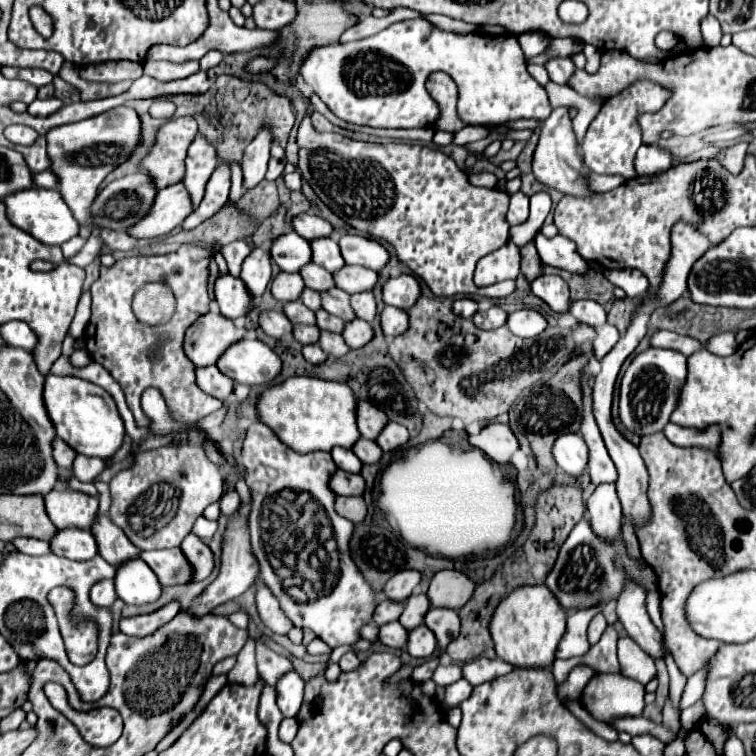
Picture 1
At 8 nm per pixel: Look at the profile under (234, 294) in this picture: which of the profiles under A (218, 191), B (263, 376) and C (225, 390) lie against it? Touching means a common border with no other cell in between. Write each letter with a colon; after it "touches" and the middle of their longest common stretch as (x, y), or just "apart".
A: apart
B: apart
C: apart

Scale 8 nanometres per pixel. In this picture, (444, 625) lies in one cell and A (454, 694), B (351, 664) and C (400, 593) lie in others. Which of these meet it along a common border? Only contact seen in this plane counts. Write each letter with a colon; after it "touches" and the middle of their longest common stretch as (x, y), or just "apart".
A: apart
B: apart
C: apart

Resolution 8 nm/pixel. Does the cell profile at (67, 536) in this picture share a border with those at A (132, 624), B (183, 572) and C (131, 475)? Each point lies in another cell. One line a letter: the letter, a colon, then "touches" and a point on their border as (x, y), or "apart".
A: apart
B: apart
C: apart

